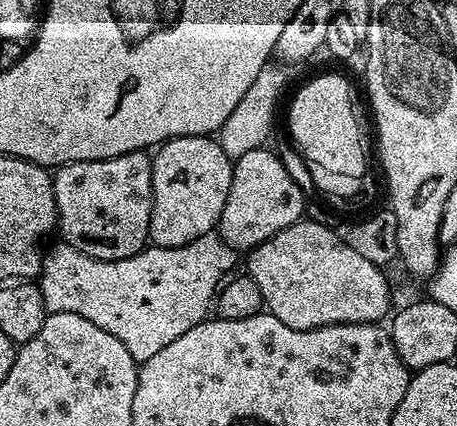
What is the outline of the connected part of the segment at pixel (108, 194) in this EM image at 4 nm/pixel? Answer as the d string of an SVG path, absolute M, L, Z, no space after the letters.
M147 150L122 153L118 157L99 159L98 161L74 161L73 163L67 163L55 168L52 175L52 188L54 189L54 201L56 202L59 238L65 243L74 245L74 249L78 249L82 253L102 261L118 261L126 257L134 257L139 251L149 246L148 230L150 229L150 213L152 212L152 160Z

